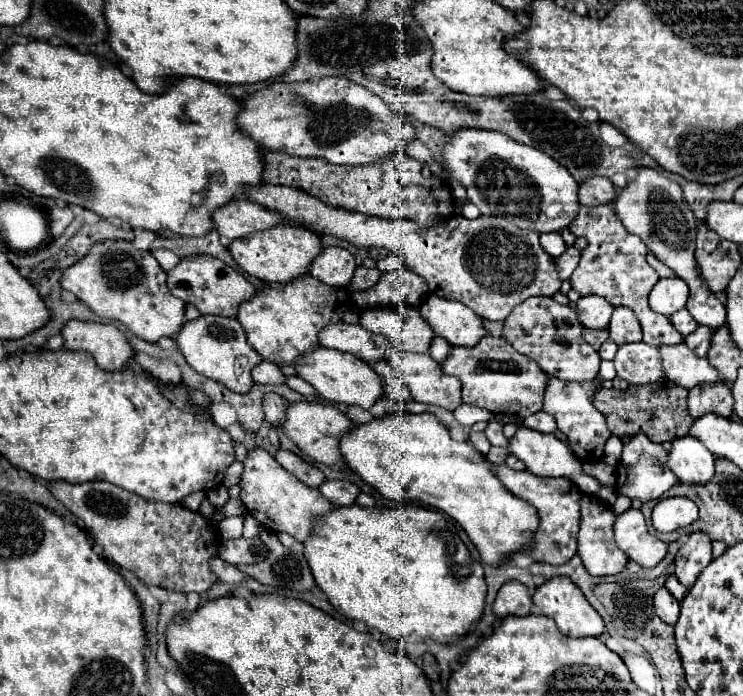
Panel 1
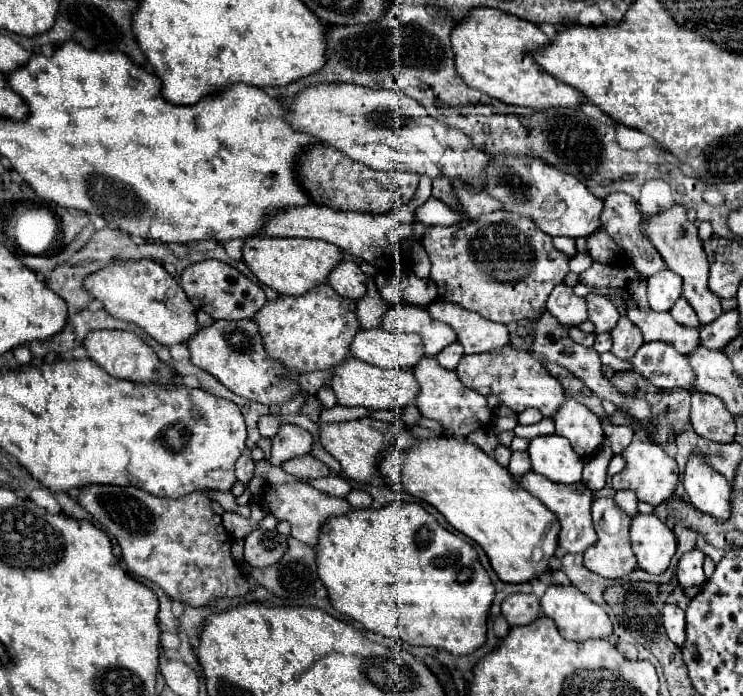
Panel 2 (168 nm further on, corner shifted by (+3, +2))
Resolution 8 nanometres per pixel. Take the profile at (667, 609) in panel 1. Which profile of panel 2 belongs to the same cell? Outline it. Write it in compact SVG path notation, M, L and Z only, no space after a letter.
M665 604L665 630L673 644L685 646L685 612L675 604Z

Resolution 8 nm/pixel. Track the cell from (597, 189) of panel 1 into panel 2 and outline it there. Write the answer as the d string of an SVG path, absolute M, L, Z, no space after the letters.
M623 192L609 194L603 202L605 202L605 210L603 210L601 220L603 220L603 224L605 224L605 232L617 242L617 246L619 246L621 252L625 254L627 262L633 264L633 268L635 268L637 272L641 272L641 276L645 276L645 278L653 276L653 274L659 272L659 270L665 270L667 266L665 266L665 262L661 260L661 254L657 252L657 248L653 248L653 244L649 242L649 238L647 238L645 232L643 232L645 214L637 208L637 202L635 202L631 196L623 194Z

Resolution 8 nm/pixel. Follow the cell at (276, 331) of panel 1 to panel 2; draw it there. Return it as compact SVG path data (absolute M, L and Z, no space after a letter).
M321 284L299 298L279 296L277 300L267 302L257 312L255 322L259 324L259 332L263 336L269 356L297 372L325 370L351 358L349 344L353 342L353 336L361 330L355 300L343 296L339 298L329 284Z

